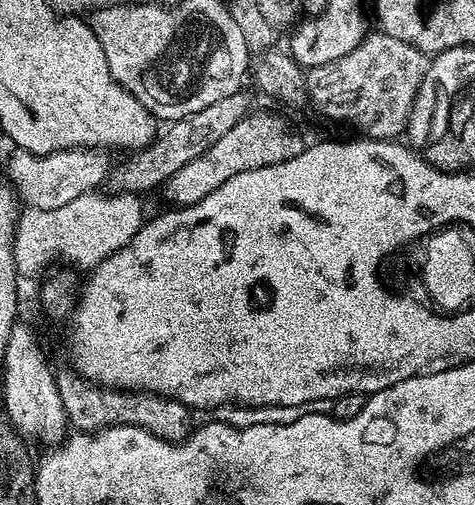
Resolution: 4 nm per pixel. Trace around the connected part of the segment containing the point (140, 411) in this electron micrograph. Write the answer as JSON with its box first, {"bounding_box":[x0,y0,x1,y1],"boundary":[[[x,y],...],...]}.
{"bounding_box":[57,378,194,444],"boundary":[[[83,378],[73,380],[58,379],[57,389],[63,398],[65,415],[74,429],[85,434],[93,434],[106,426],[132,424],[135,428],[147,430],[156,436],[158,441],[180,444],[194,431],[194,413],[178,400],[170,400],[168,396],[155,396],[148,392],[127,392],[124,390],[102,390]]]}

